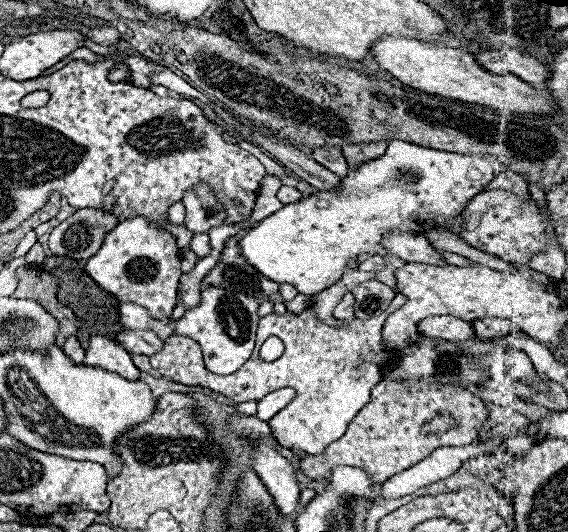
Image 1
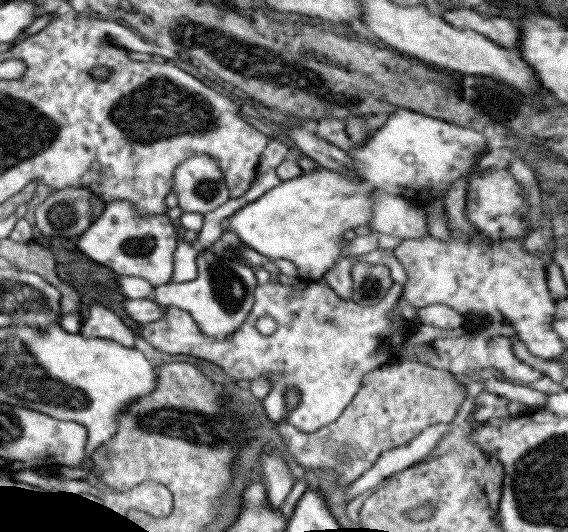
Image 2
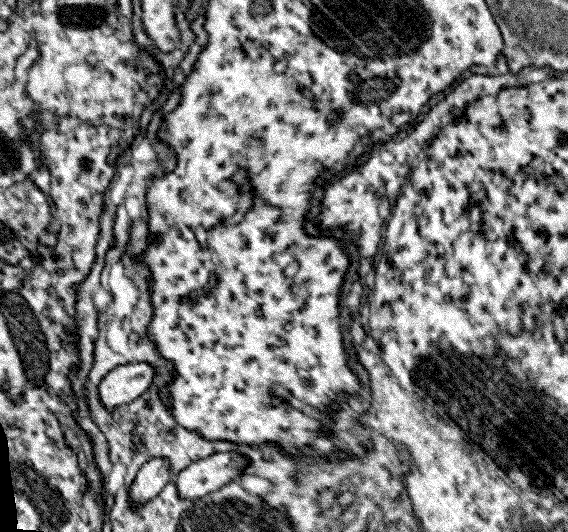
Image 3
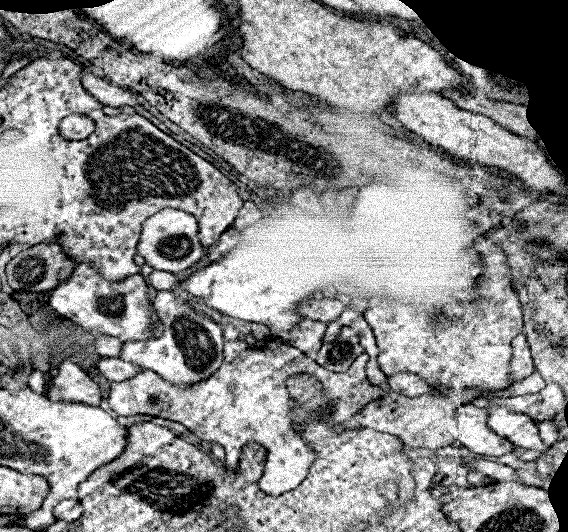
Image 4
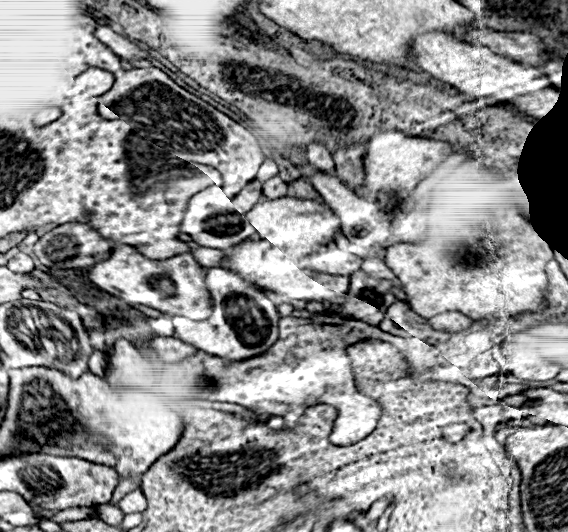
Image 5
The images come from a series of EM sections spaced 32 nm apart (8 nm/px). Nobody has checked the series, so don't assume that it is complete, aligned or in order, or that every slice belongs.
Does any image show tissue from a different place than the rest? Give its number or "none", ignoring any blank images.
3

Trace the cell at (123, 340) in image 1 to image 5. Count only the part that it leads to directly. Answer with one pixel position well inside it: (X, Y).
(170, 350)

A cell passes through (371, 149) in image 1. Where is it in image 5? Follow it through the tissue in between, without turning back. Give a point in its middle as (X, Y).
(350, 167)

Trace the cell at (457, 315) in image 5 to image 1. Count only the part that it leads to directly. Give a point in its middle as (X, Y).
(450, 327)

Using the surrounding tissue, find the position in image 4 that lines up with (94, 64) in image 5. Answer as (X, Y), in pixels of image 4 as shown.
(76, 108)

